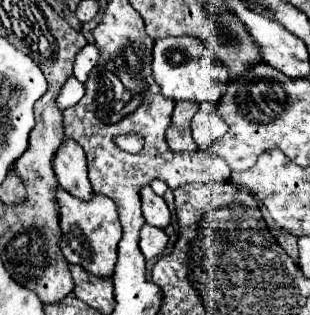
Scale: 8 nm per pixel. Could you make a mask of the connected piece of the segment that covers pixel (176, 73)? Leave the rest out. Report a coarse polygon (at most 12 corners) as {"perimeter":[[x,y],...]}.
{"perimeter":[[196,37],[158,39],[152,73],[172,101],[216,103],[228,71]]}

